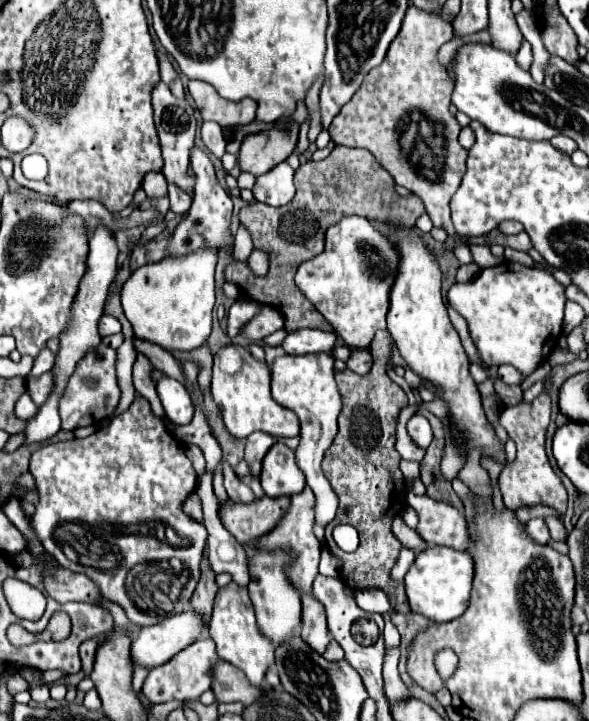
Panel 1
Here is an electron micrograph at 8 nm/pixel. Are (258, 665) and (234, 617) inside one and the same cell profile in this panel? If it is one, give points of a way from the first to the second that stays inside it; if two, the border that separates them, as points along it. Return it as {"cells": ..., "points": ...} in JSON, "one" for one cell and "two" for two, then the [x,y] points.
{"cells":"one","points":[[243,642]]}

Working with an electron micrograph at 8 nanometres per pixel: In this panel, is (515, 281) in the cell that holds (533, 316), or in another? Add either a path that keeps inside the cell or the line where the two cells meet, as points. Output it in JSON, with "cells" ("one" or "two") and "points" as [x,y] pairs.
{"cells":"one","points":[[533,309]]}

